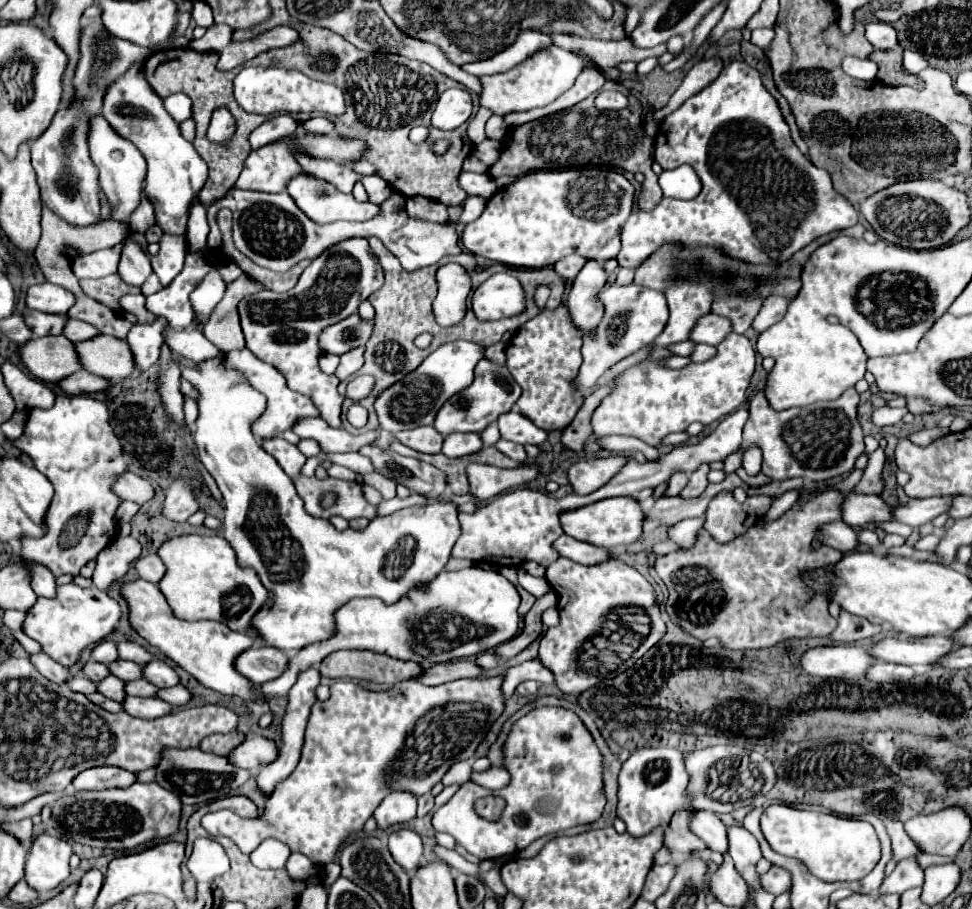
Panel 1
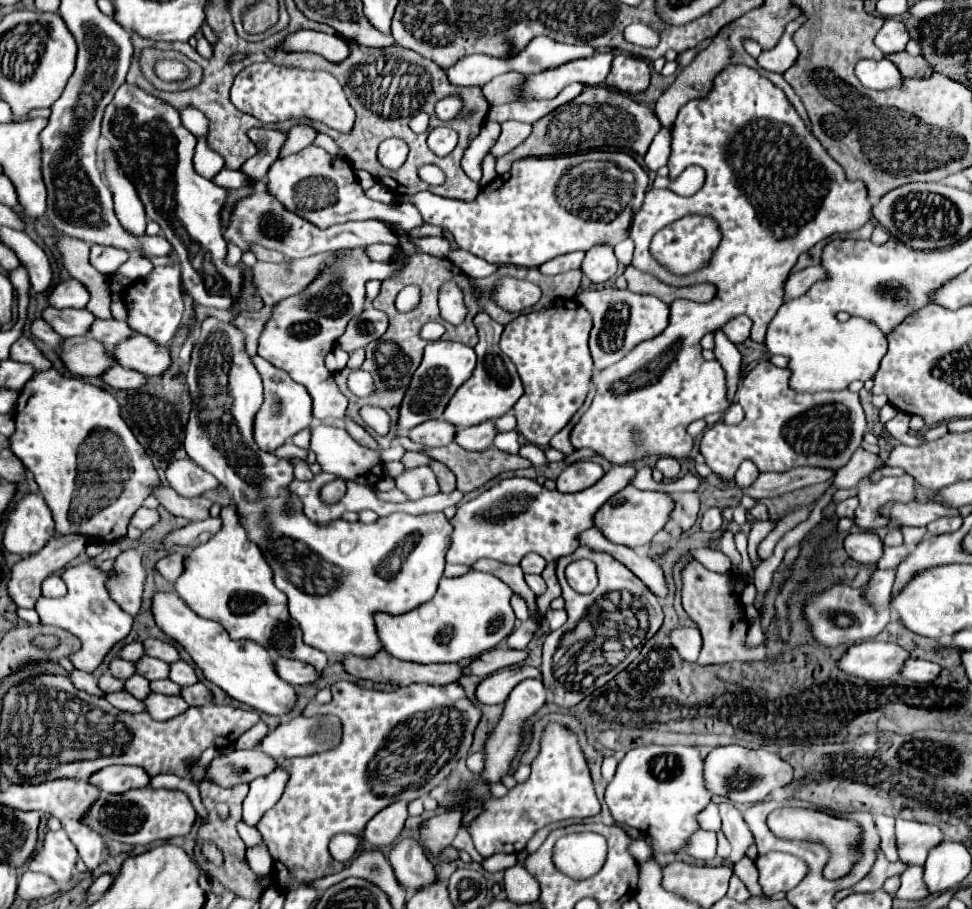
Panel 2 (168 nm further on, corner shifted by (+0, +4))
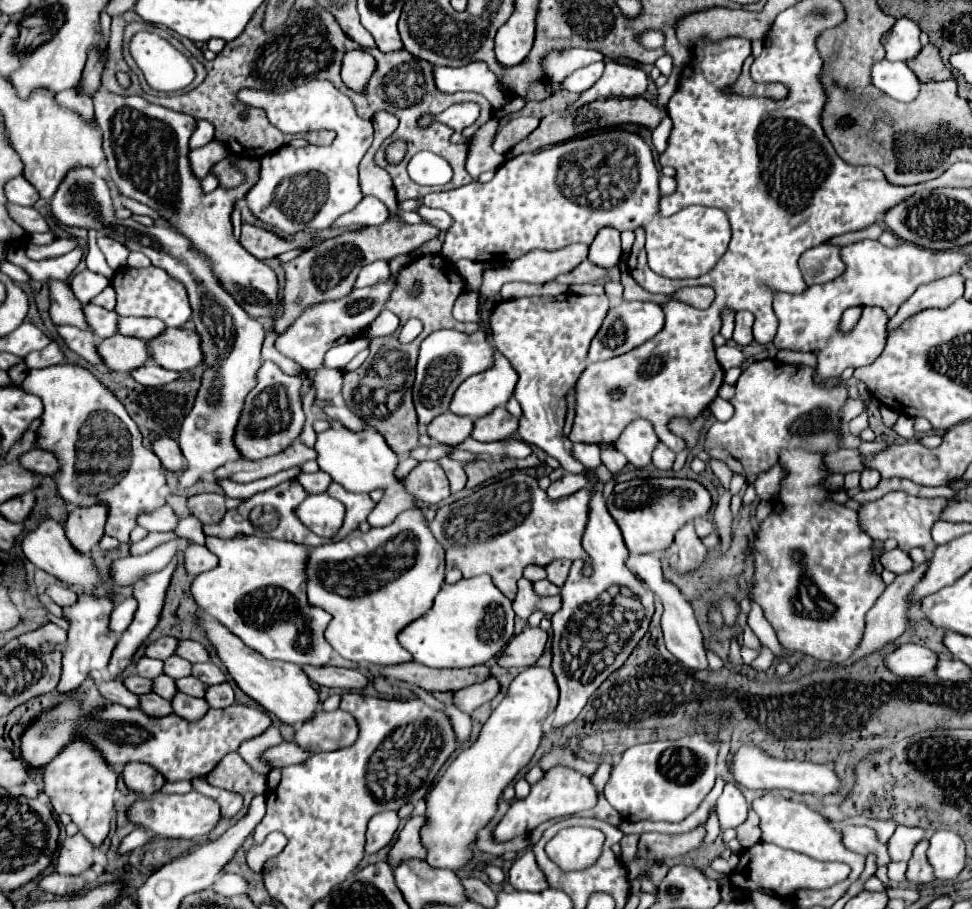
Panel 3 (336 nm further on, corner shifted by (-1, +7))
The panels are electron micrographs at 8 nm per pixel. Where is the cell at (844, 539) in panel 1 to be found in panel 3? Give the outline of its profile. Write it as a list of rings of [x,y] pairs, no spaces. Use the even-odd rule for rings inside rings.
[[[898,548],[896,550],[890,550],[890,552],[884,552],[880,556],[880,562],[886,570],[894,572],[894,574],[906,574],[914,568],[914,562],[912,558],[906,554],[906,552],[900,552]]]

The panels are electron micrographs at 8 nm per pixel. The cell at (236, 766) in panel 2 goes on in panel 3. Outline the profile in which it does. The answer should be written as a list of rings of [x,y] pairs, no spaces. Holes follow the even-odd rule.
[[[282,742],[280,746],[270,748],[270,750],[262,756],[264,764],[270,764],[272,768],[274,768],[274,766],[302,764],[302,762],[306,762],[308,758],[310,758],[310,752],[304,750],[304,748],[300,748],[300,746],[294,744],[294,742]]]

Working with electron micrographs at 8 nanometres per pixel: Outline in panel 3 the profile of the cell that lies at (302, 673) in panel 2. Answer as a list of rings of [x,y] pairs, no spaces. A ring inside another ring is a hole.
[[[322,666],[322,668],[304,668],[304,672],[318,686],[344,688],[344,690],[364,690],[368,686],[368,678],[358,670]]]

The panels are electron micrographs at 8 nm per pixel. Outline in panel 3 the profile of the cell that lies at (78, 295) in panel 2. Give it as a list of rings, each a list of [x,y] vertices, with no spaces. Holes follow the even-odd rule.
[[[84,270],[80,274],[76,274],[70,282],[70,288],[72,292],[76,294],[76,298],[82,302],[82,304],[88,304],[94,296],[98,296],[106,286],[110,284],[110,280],[102,274],[96,274],[96,272],[90,272],[90,270]]]

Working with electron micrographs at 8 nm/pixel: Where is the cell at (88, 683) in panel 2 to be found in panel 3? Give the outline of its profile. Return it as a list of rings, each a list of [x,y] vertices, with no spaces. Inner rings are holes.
[[[100,680],[96,682],[98,690],[104,692],[104,696],[108,696],[114,704],[122,704],[126,708],[140,708],[140,698],[136,694],[132,694],[122,680]]]

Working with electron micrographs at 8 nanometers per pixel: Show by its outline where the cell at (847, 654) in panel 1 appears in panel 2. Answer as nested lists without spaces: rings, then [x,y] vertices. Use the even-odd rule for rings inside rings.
[[[861,641],[851,645],[843,657],[837,659],[837,667],[847,675],[869,679],[869,681],[883,681],[899,673],[903,659],[909,653],[895,643],[881,643],[881,641]]]

